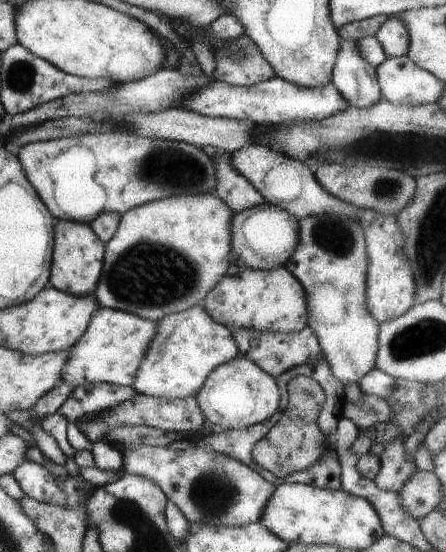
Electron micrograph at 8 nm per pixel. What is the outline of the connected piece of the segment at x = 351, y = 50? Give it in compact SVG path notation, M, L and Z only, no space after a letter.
M340 38L340 48L330 76L333 85L351 107L370 108L383 100L377 67L365 61L357 40Z

